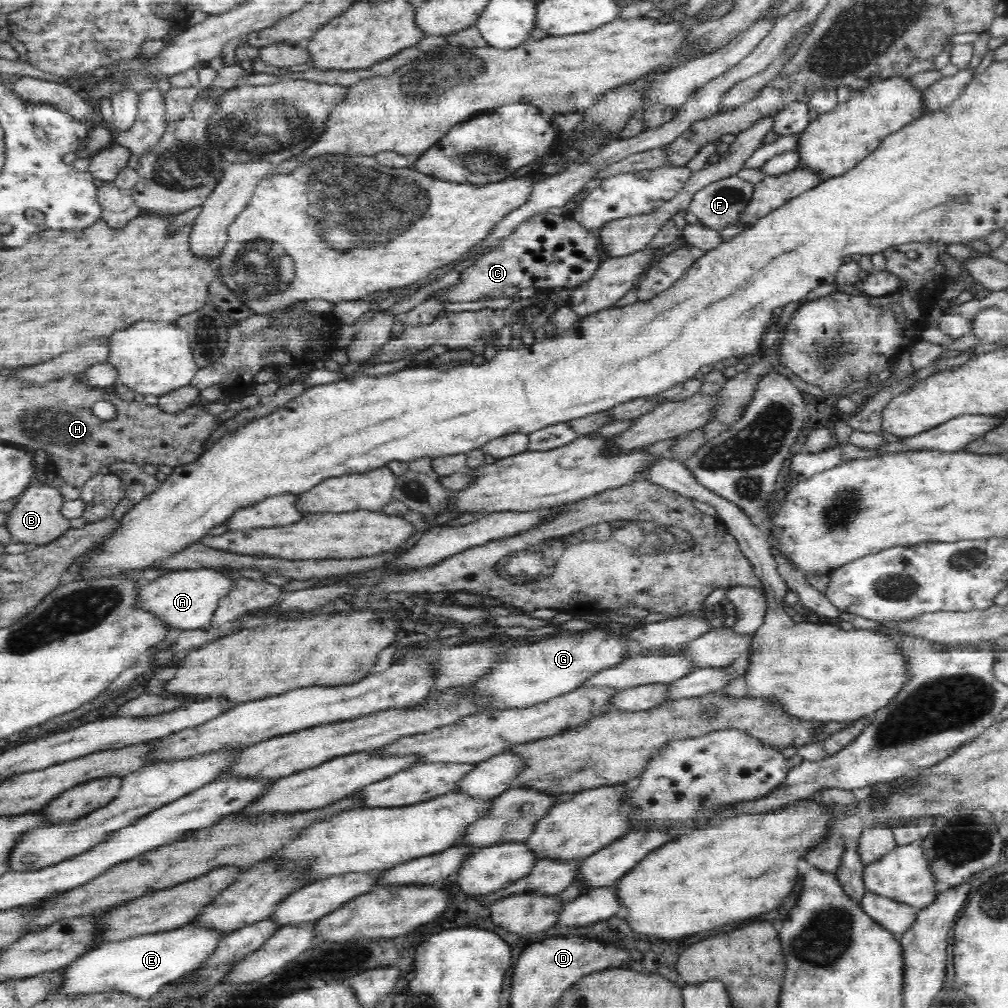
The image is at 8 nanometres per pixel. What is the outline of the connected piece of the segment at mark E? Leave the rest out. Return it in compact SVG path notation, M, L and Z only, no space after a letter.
M187 923L172 930L140 934L95 946L65 970L64 981L52 994L94 994L95 991L120 990L133 994L140 1001L158 993L166 982L178 980L198 969L201 962L212 956L218 941L224 938L213 927L201 923Z

